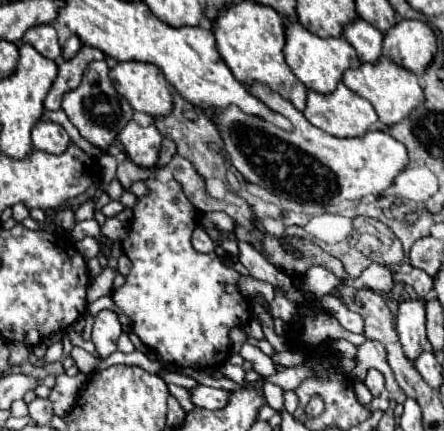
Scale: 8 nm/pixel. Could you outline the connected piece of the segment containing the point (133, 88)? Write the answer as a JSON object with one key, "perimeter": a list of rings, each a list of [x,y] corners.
{"perimeter":[[[138,61],[116,63],[110,71],[110,79],[134,111],[142,111],[150,117],[170,115],[172,95],[168,91],[168,81],[156,65]]]}

